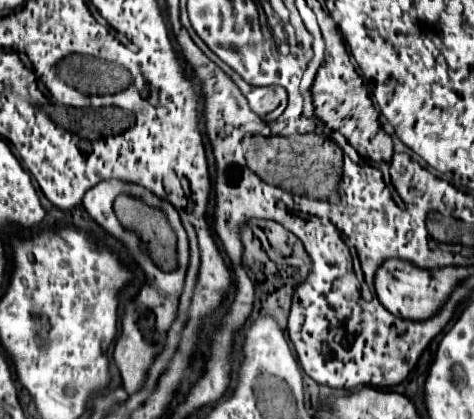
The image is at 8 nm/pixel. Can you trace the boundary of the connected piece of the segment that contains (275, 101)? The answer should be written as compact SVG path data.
M236 72L230 78L238 84L242 94L248 98L250 108L262 120L276 120L284 112L288 96L282 86L252 86L246 80L242 80L242 76Z

